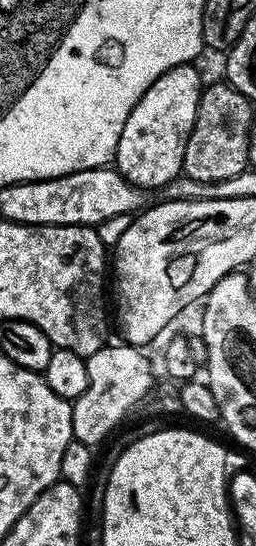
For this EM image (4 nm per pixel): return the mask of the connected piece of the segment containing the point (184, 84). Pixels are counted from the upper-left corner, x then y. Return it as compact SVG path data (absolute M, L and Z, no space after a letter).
M188 63L165 71L151 84L149 91L141 95L129 119L125 119L113 165L126 181L141 190L162 190L183 172L185 143L193 131L195 112L199 110L199 95L205 88L205 81L199 78L195 67Z

